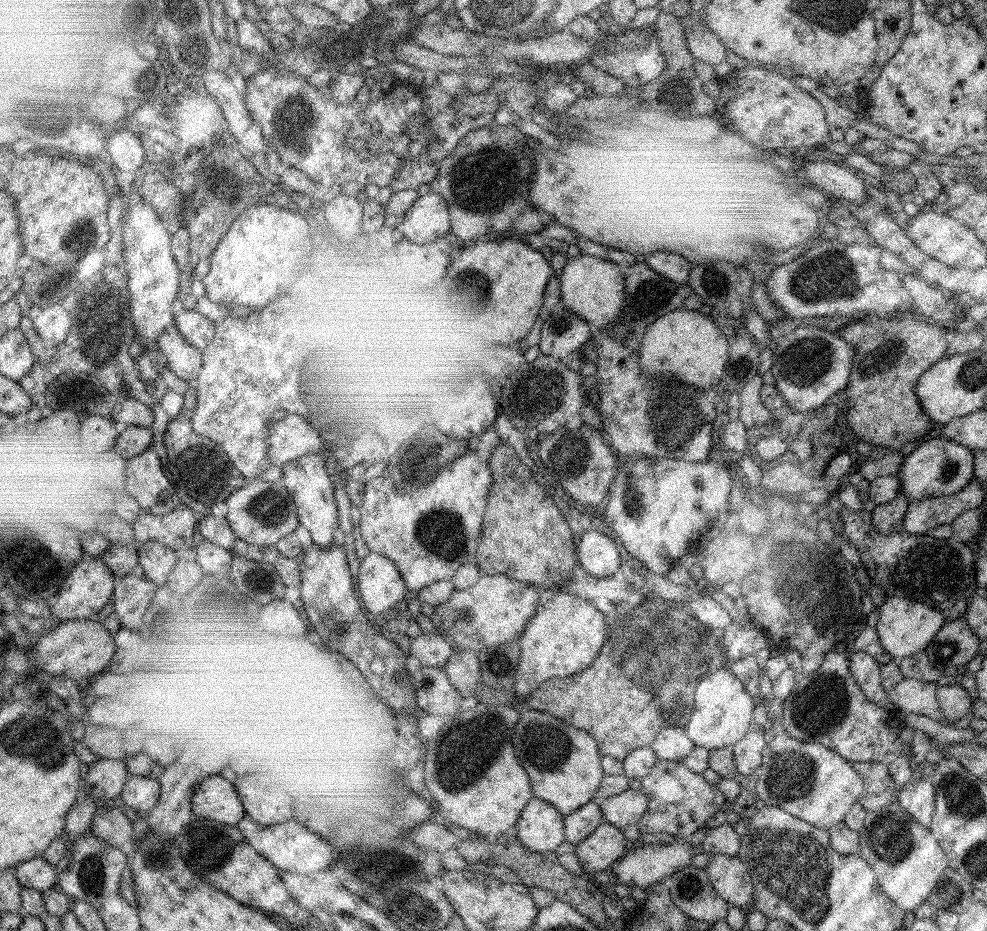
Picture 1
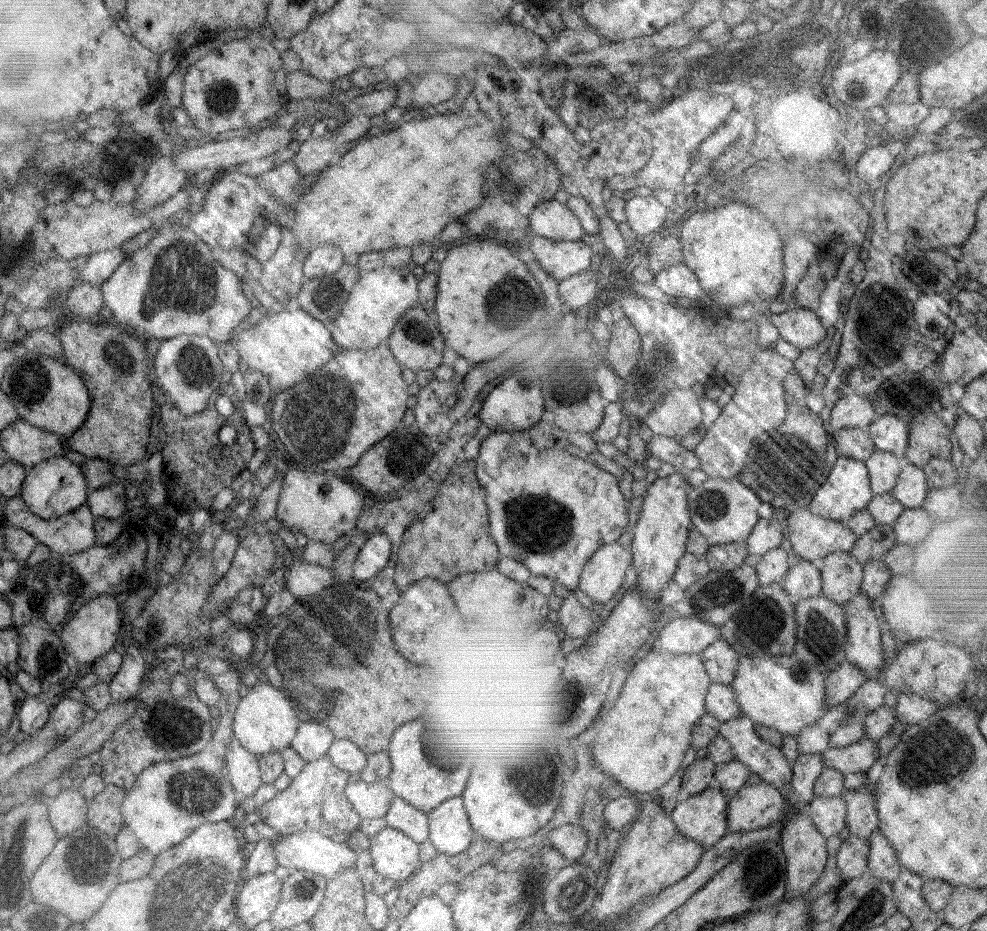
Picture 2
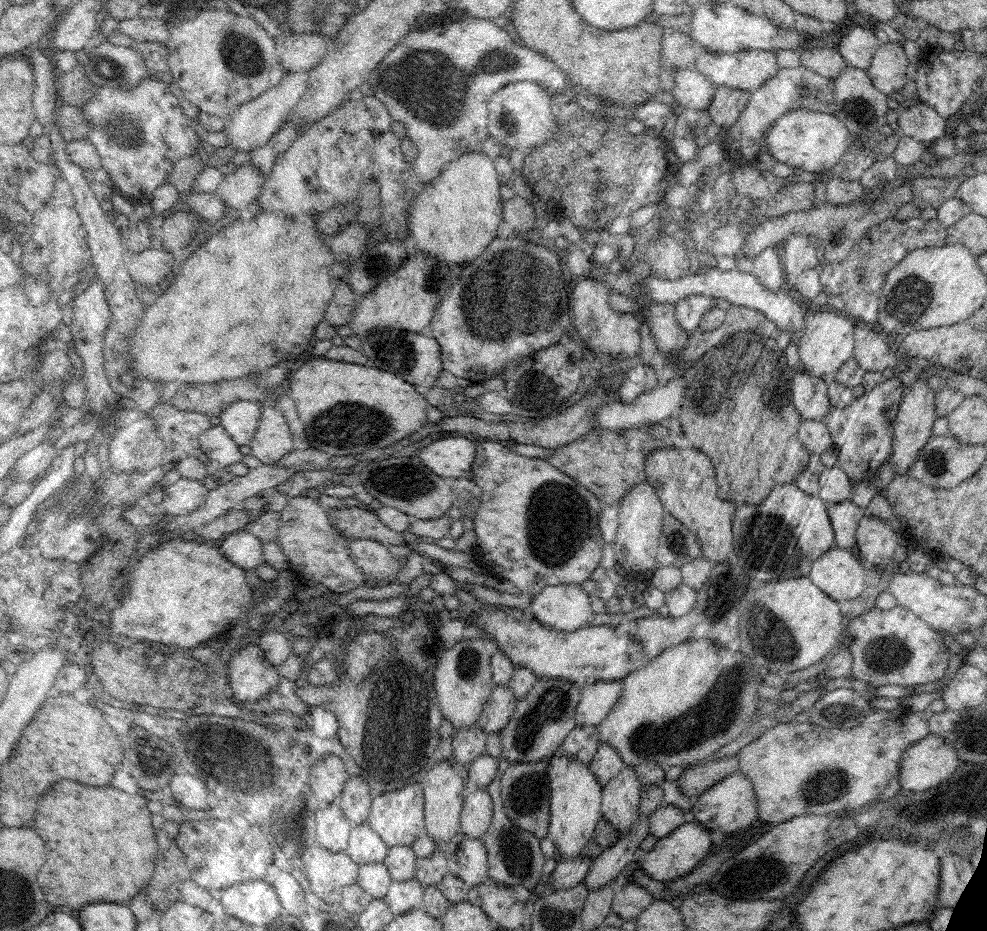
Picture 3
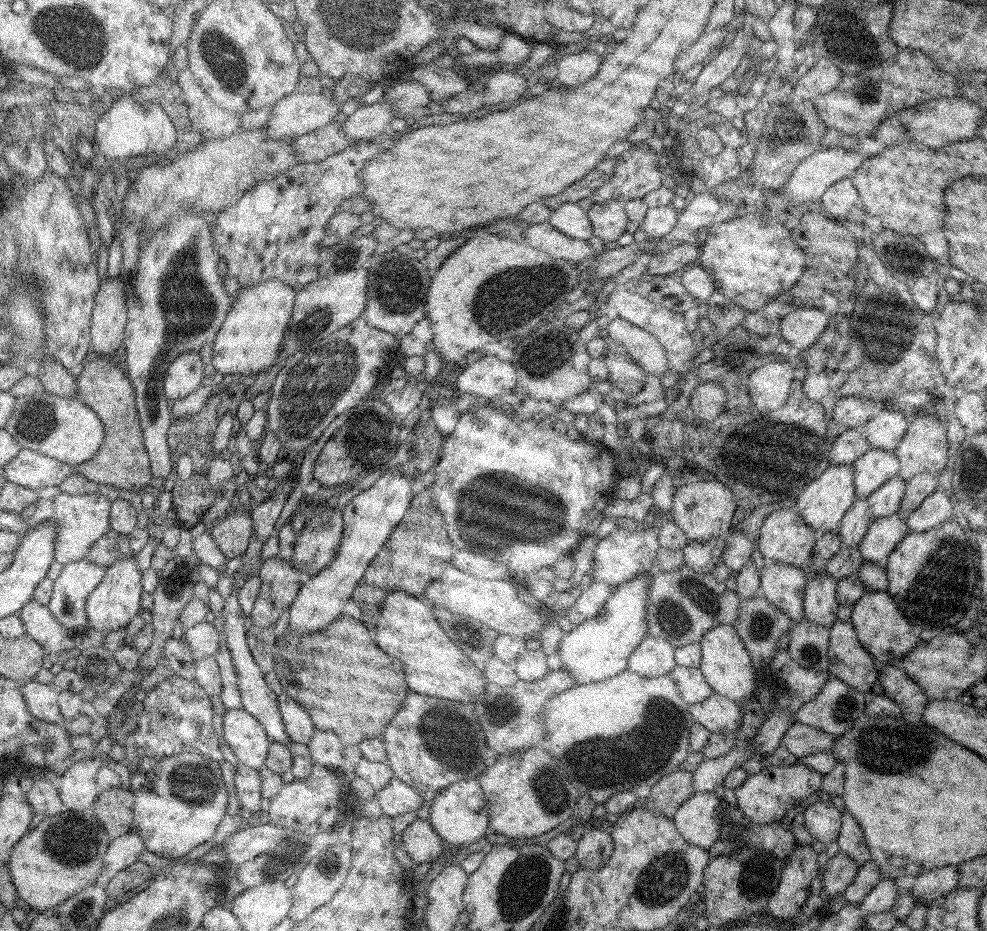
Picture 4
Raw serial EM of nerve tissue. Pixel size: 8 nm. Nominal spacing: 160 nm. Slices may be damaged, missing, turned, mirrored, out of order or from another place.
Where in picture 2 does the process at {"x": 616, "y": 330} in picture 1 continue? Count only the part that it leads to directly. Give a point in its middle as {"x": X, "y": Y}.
{"x": 324, "y": 298}

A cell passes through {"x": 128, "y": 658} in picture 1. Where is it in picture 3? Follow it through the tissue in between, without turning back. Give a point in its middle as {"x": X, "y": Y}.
{"x": 566, "y": 875}

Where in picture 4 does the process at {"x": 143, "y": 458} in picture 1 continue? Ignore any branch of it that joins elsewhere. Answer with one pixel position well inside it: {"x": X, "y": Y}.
{"x": 826, "y": 499}

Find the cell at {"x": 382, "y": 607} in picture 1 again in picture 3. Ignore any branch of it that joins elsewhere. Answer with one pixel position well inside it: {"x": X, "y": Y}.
{"x": 566, "y": 608}

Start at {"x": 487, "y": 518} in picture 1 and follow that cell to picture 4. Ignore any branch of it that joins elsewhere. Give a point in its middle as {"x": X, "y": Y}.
{"x": 418, "y": 550}

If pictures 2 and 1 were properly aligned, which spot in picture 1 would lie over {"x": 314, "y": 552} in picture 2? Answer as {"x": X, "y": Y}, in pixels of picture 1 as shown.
{"x": 671, "y": 557}

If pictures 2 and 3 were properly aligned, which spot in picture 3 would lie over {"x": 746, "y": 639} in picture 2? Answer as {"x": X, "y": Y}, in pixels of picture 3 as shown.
{"x": 546, "y": 777}

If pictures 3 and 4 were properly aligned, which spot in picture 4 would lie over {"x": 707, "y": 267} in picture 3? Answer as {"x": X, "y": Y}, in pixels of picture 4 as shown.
{"x": 227, "y": 583}

